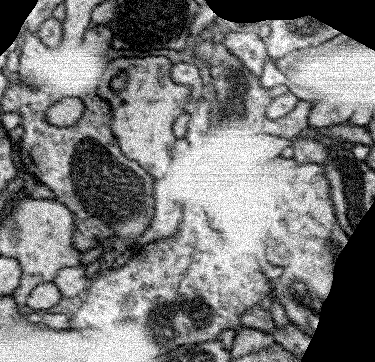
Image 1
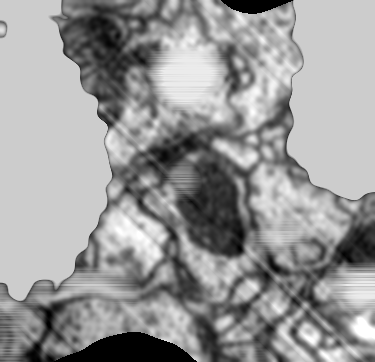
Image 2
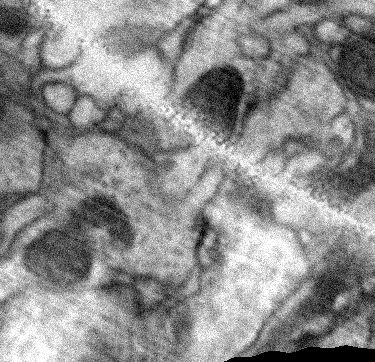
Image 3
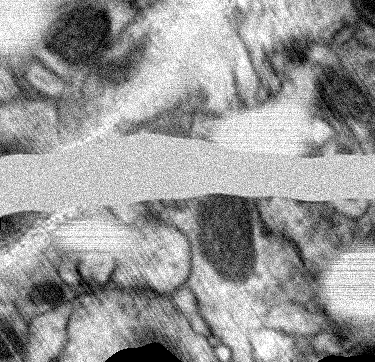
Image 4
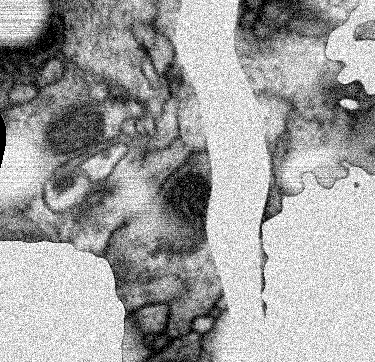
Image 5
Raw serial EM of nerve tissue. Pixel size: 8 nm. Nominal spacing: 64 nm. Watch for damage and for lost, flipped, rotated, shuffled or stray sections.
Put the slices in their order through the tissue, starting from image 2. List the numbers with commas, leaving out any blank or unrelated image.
2, 1, 3, 4, 5

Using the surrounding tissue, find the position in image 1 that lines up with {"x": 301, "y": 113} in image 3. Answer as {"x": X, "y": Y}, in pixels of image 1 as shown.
{"x": 152, "y": 103}

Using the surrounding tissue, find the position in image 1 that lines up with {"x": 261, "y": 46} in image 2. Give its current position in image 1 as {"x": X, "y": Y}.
{"x": 270, "y": 226}

